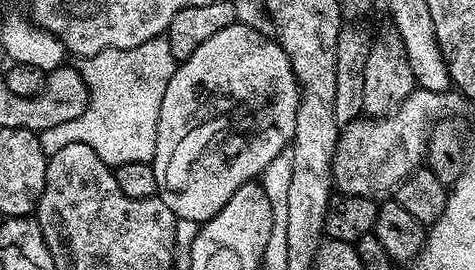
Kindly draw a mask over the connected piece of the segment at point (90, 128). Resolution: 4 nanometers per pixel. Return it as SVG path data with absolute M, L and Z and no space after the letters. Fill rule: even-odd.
M165 37L143 41L143 45L135 45L135 49L105 49L82 58L79 70L89 90L89 104L75 121L63 121L63 125L55 125L55 129L40 132L45 156L59 153L63 145L82 143L91 145L101 160L114 169L127 161L152 163L159 105L163 105L167 81L171 81L177 64Z

